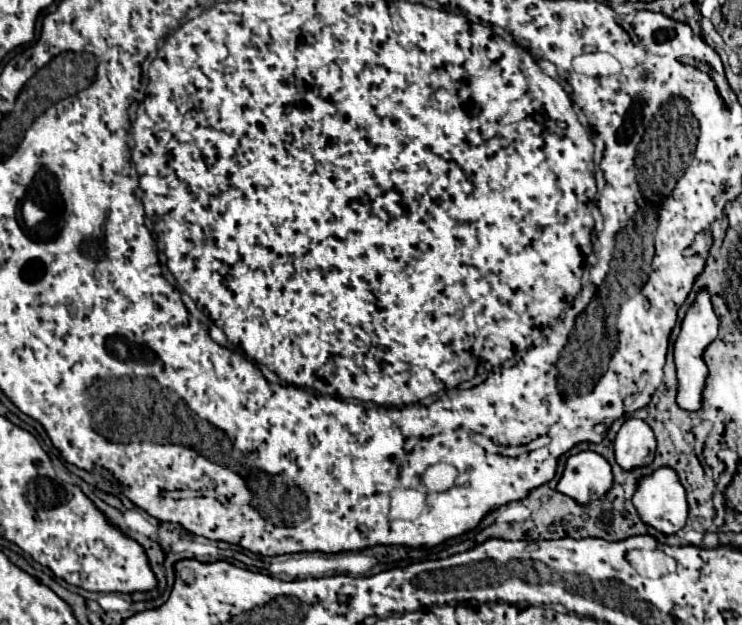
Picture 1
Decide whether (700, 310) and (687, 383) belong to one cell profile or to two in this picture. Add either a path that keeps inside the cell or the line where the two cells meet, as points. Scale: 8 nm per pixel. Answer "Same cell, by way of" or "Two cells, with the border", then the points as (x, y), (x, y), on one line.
Same cell, by way of (690, 360)

